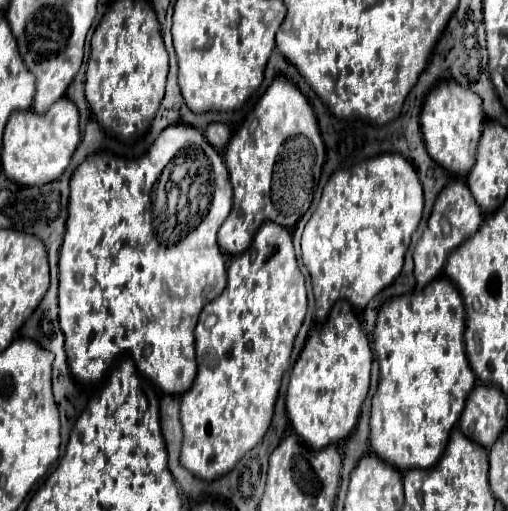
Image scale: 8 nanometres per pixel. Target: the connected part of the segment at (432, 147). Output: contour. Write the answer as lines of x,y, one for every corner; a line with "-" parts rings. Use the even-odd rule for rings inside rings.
448,80
428,94
422,108
420,124
424,144
432,160
452,174
468,176
476,160
476,148
484,126
480,98
474,92
468,92
468,88
460,88
460,84
452,84
452,80

